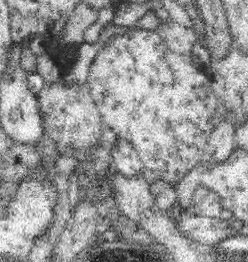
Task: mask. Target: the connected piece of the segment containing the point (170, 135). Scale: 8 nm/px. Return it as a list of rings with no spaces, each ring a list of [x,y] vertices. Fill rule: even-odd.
[[[131,29],[109,40],[90,66],[87,82],[99,107],[102,122],[117,134],[118,140],[131,146],[141,160],[151,162],[153,174],[144,177],[146,182],[165,180],[175,185],[187,178],[203,162],[207,142],[213,130],[224,120],[208,72],[175,72],[177,68],[181,70],[181,66],[189,66],[185,60],[187,58],[181,58],[179,54],[175,58],[175,54],[161,44],[159,36],[152,30]],[[165,158],[170,160],[169,174],[165,174]]]

